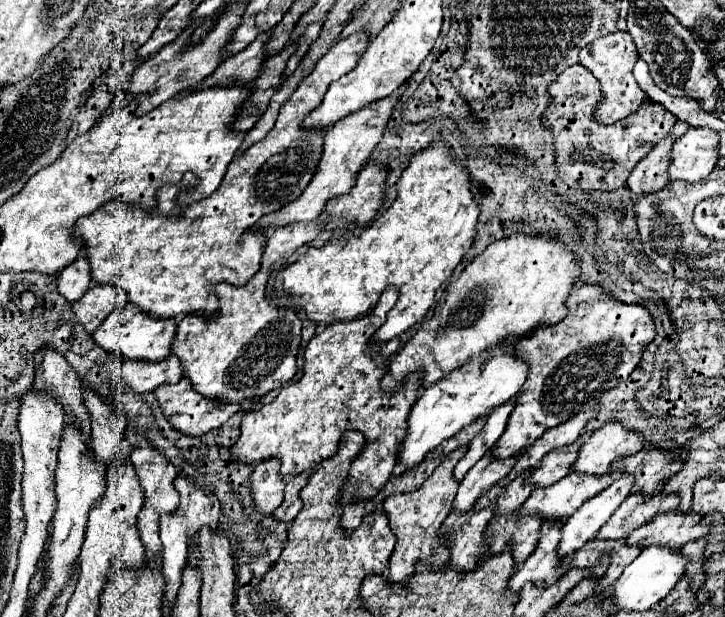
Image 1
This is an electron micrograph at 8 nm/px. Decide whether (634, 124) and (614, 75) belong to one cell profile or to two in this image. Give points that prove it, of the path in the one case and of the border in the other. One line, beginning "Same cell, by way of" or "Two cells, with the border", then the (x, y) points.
Two cells, with the border (617, 122), (620, 121), (622, 118), (628, 117), (629, 115), (635, 113), (635, 111), (639, 109), (639, 107), (643, 104), (643, 101), (647, 97)

